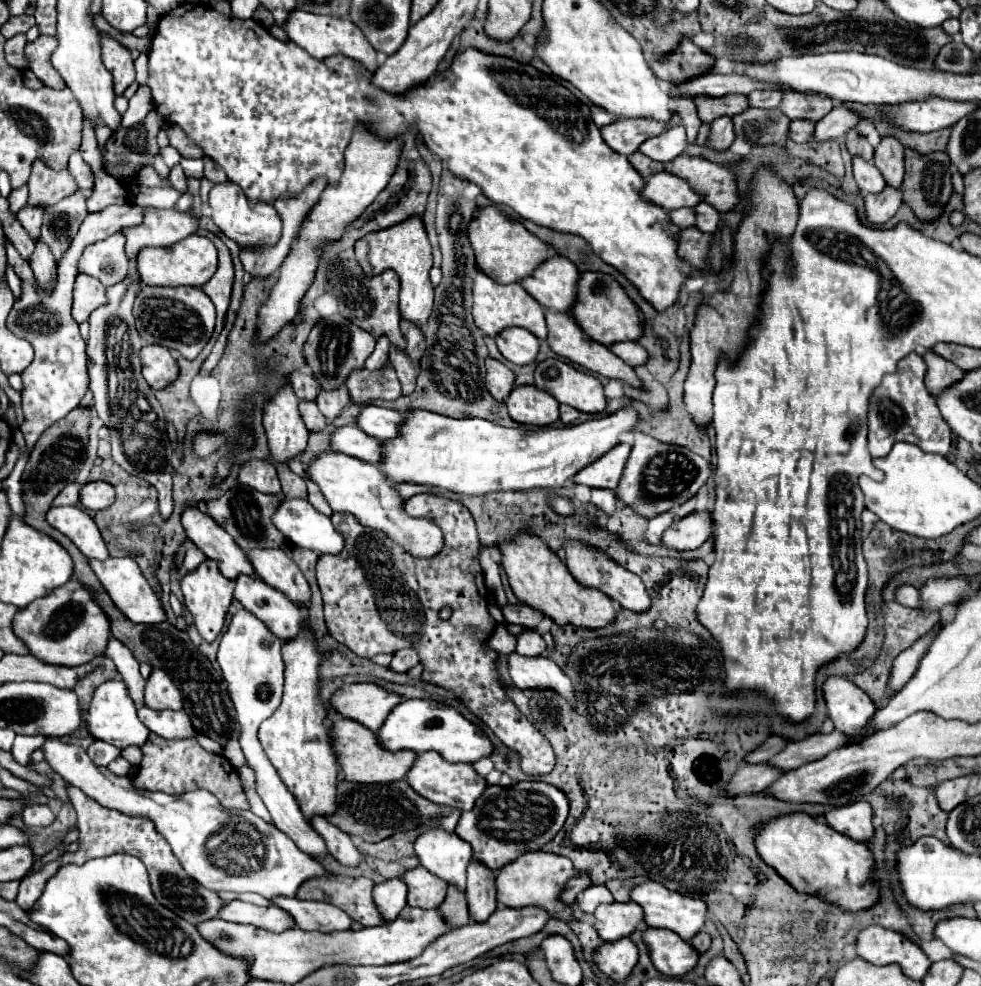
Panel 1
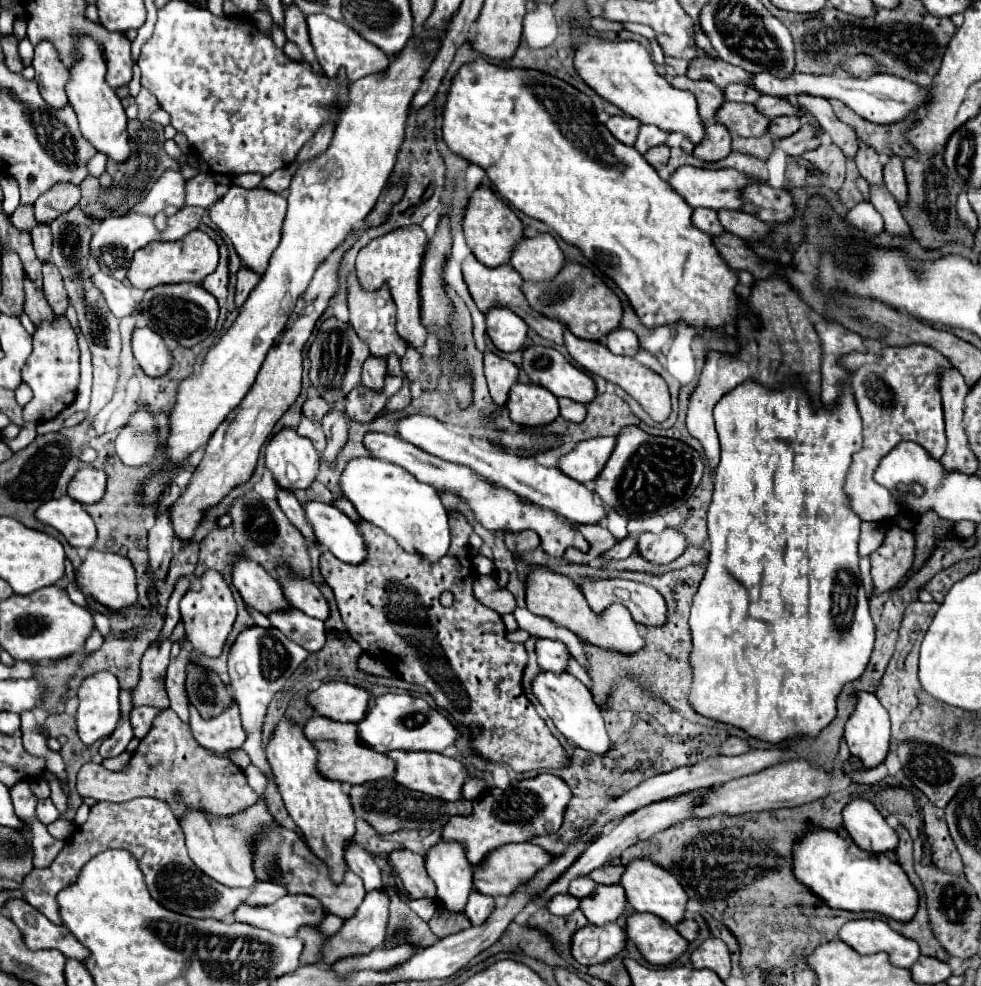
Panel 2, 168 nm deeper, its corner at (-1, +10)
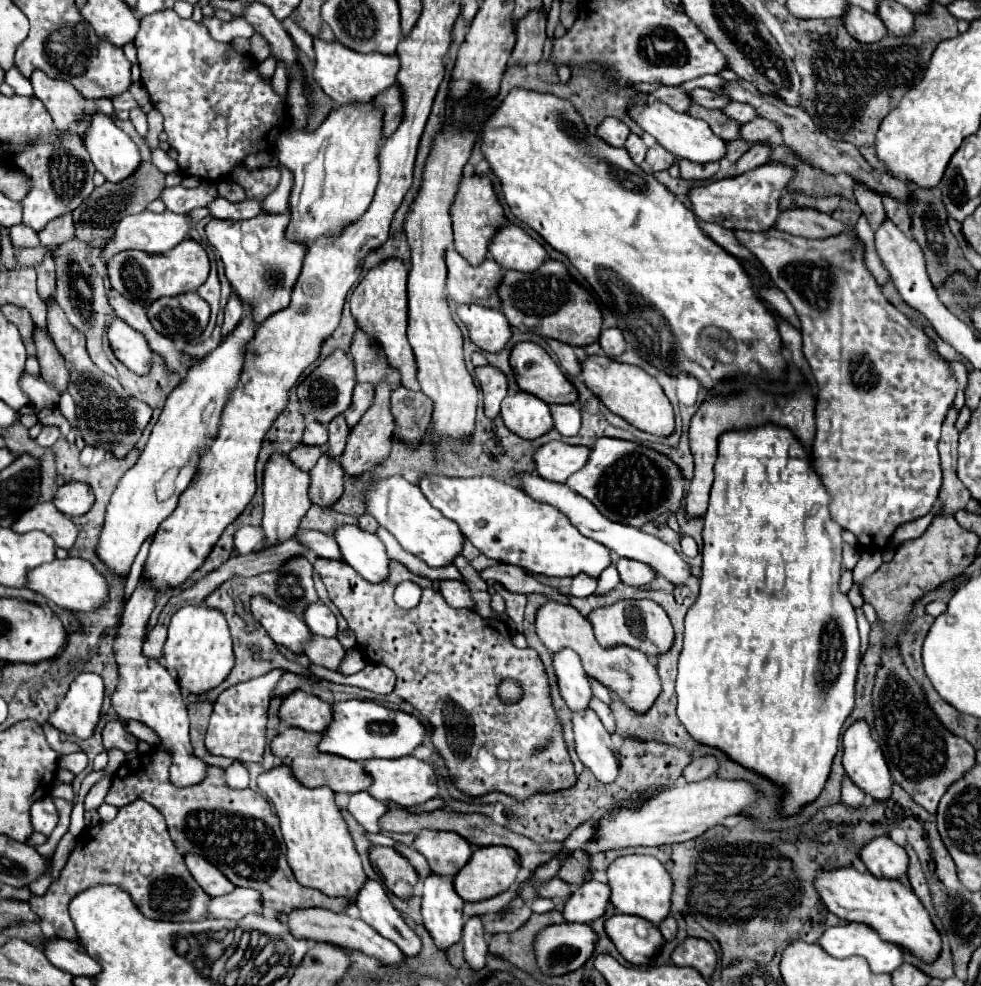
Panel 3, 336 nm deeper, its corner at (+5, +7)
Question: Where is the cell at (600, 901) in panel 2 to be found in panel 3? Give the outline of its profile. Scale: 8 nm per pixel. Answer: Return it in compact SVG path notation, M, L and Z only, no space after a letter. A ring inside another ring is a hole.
M597 880L585 882L585 886L575 886L571 898L565 902L563 916L567 922L593 922L601 918L609 906L611 888Z

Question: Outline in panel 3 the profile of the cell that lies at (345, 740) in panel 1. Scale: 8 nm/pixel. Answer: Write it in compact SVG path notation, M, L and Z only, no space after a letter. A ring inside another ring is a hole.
M285 728L281 734L277 734L271 742L271 752L275 756L281 758L281 762L285 762L287 766L293 768L293 774L297 776L299 782L303 782L303 786L309 788L317 788L317 786L327 786L333 792L347 792L347 794L355 794L361 790L367 790L371 786L371 776L365 772L363 762L357 760L349 760L343 756L333 756L333 754L325 754L321 752L317 746L321 742L321 734L319 732L305 732L301 728Z

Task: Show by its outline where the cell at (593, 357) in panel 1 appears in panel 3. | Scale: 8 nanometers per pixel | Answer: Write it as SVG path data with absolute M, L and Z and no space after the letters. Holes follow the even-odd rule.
M597 354L579 360L579 364L581 364L581 380L611 412L619 414L639 430L655 436L669 436L673 432L675 420L671 402L667 400L659 382L653 376L649 376L643 368L609 360L607 356L597 356Z

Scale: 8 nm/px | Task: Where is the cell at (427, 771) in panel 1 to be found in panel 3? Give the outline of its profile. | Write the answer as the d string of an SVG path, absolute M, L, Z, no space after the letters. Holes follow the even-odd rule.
M371 758L365 762L365 770L373 778L373 784L369 786L369 794L381 802L391 800L399 806L419 806L427 800L435 798L439 792L435 772L431 772L431 764L417 760L417 758L397 758L397 760L383 760L383 758Z

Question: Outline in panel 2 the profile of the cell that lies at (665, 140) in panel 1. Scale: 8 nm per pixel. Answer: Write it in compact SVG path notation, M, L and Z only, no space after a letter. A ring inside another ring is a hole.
M641 125L637 141L635 141L635 149L639 153L645 153L647 149L651 149L651 147L655 147L659 143L667 143L667 137L669 137L669 133L659 131L653 125Z

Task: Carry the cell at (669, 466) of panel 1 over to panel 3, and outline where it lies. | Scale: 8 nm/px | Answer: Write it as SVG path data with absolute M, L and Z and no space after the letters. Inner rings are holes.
M599 438L591 448L589 462L567 480L567 486L591 500L603 516L637 528L665 512L677 512L685 484L681 468L669 456L621 438Z

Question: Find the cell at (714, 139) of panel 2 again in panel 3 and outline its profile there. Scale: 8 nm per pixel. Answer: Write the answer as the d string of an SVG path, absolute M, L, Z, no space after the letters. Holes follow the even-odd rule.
M687 160L679 162L681 176L687 180L709 180L719 172L719 162L709 162L709 164L693 164Z

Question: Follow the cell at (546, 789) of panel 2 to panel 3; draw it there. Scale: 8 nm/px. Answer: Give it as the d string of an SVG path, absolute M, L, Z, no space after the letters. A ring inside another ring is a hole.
M423 830L415 840L415 848L427 858L431 870L443 876L455 876L471 858L475 846L455 832Z

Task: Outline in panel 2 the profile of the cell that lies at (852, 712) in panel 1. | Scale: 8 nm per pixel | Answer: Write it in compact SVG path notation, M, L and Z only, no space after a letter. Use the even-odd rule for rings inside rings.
M859 693L857 707L845 725L845 741L853 757L873 769L889 755L889 715L875 695Z

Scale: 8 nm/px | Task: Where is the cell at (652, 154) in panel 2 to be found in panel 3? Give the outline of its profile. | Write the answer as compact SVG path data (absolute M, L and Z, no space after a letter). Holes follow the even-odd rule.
M657 142L647 150L647 158L645 158L645 162L651 166L653 172L667 170L673 164L673 160L675 160L675 156L669 150L665 150L661 144L657 144Z

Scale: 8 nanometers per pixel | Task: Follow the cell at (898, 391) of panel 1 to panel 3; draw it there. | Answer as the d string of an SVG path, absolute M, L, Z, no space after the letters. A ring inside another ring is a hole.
M847 224L845 230L841 234L835 236L827 236L827 238L819 238L819 240L809 240L809 238L799 238L799 236L791 236L785 234L781 230L769 228L765 232L747 232L747 230L735 230L735 238L751 252L755 254L755 258L769 270L769 274L773 274L773 282L777 282L779 290L785 292L785 296L789 298L789 302L793 304L799 322L801 322L801 332L803 332L803 354L811 366L811 372L815 376L819 394L817 394L817 410L815 410L815 422L817 422L817 434L813 440L813 456L817 458L817 472L821 474L827 490L831 492L833 500L829 502L829 512L831 518L841 524L845 530L853 532L859 540L859 546L863 550L881 550L893 530L909 520L915 520L919 516L925 516L931 506L937 500L937 490L941 488L941 466L939 466L939 452L937 452L937 442L941 436L941 422L947 414L947 408L951 406L955 394L957 394L957 378L955 372L951 368L951 364L941 358L935 350L933 350L933 340L925 334L925 330L917 324L913 324L903 312L899 312L893 304L889 304L885 300L885 296L881 294L879 284L875 282L873 274L867 270L865 266L865 250L861 240L857 238L857 230L855 226Z

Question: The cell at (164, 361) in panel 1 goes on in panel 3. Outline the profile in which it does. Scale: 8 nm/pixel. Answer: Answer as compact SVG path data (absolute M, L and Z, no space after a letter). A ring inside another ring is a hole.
M115 318L109 324L109 344L115 352L115 356L135 374L147 374L151 368L153 350L149 348L145 336L119 318Z

